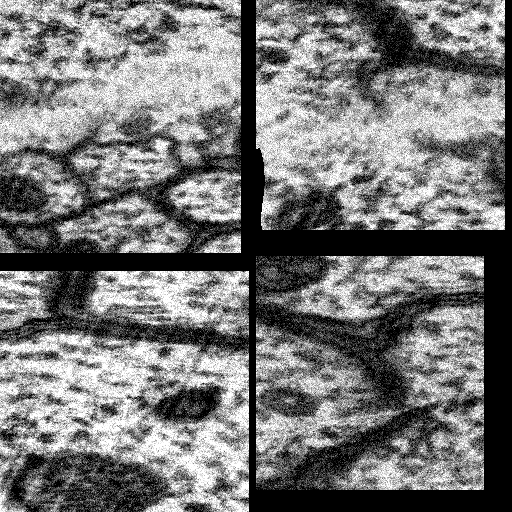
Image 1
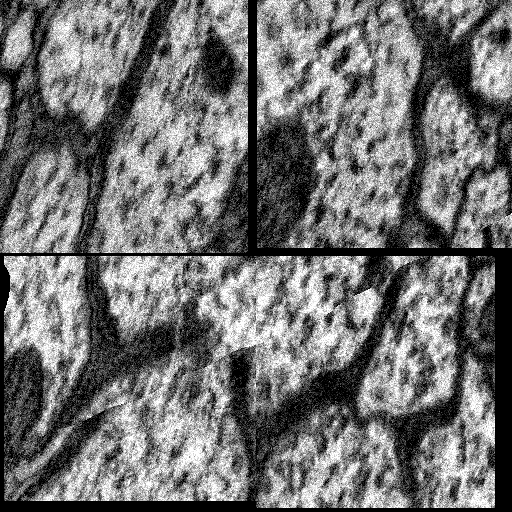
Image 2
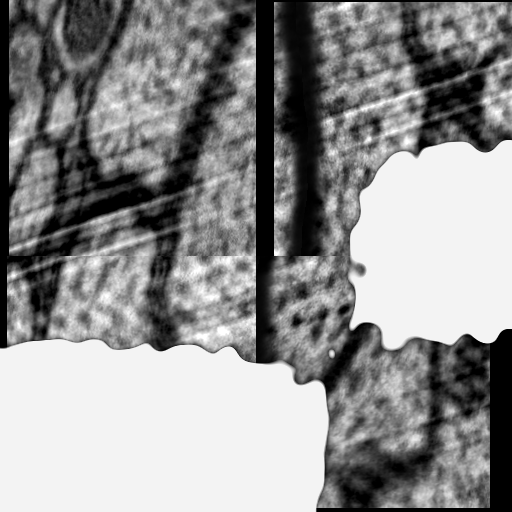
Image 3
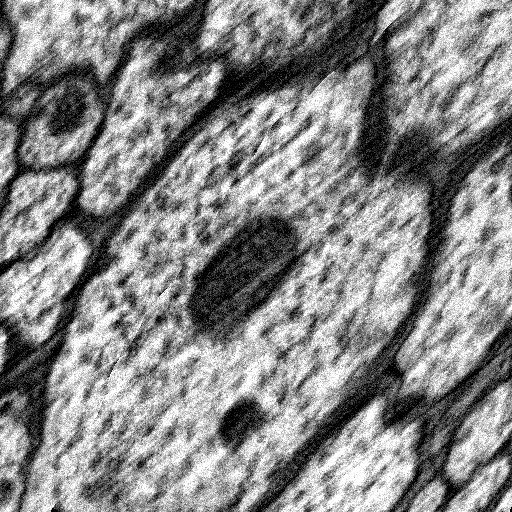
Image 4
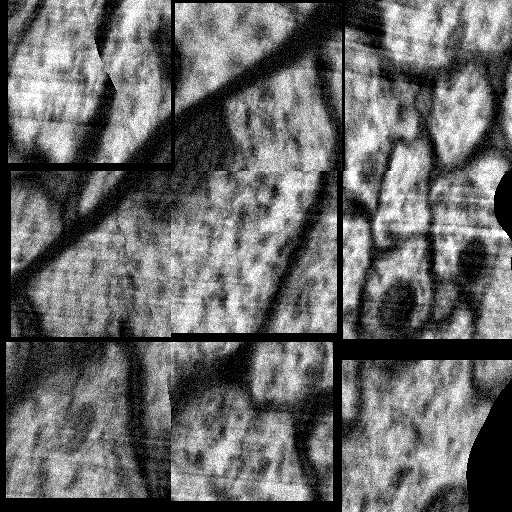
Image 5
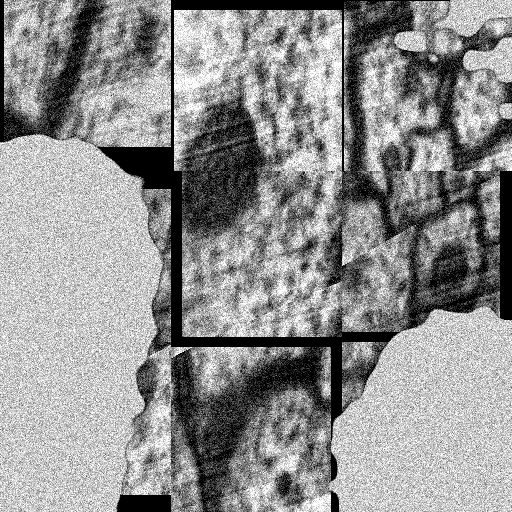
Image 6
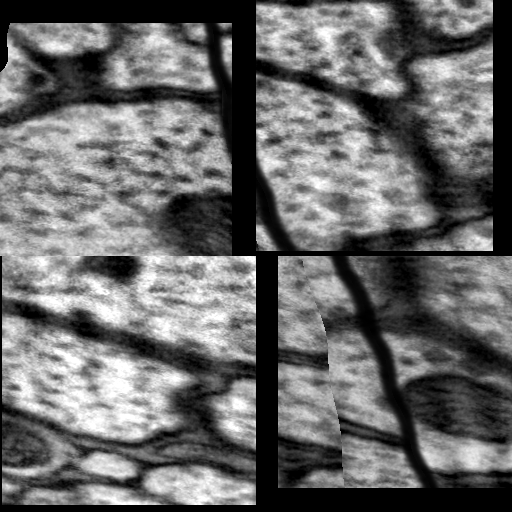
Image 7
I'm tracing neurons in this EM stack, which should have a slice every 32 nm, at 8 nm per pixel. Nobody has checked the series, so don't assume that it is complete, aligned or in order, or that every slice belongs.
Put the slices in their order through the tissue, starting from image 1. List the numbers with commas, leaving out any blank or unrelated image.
1, 6, 5, 2, 3, 7, 4

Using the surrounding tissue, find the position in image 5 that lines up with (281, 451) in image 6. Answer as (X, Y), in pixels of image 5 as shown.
(209, 448)

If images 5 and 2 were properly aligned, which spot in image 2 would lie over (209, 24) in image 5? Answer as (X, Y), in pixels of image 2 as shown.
(266, 19)

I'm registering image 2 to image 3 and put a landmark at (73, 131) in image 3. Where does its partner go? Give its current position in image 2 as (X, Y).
(27, 69)

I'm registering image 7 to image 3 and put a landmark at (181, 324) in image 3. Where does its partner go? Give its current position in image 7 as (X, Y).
(347, 311)

